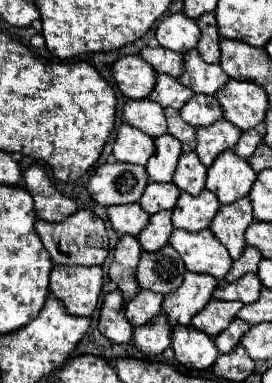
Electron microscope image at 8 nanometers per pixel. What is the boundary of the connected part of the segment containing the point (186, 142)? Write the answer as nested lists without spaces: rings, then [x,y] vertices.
[[[165,110],[165,118],[167,118],[167,132],[181,142],[181,150],[183,152],[195,150],[195,144],[197,144],[195,128],[189,126],[187,122],[183,122],[177,110]]]

